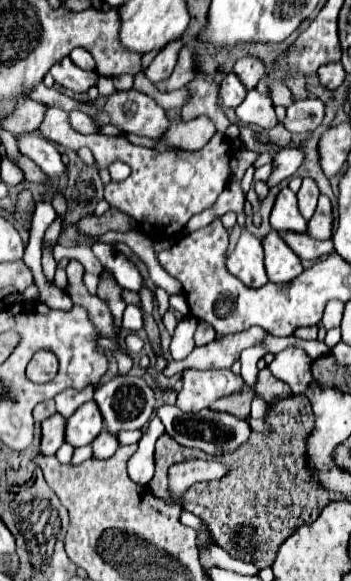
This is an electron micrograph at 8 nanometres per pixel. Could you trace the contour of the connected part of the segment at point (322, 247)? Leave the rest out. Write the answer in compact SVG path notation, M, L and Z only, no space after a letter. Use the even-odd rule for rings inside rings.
M282 233L282 239L300 259L320 259L332 253L332 241L318 241L306 233Z

